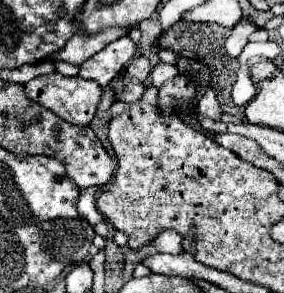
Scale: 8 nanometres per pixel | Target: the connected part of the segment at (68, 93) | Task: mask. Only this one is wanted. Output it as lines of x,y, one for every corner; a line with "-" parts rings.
57,71
49,73
49,75
39,75
31,81
25,83
25,95
37,103
41,103
43,107
55,111
55,115
59,115
61,119
67,119
69,123
75,125
89,125
89,121
93,119
99,99
101,99
101,87
99,83
95,83
93,79
83,79
83,77
67,77
61,75

